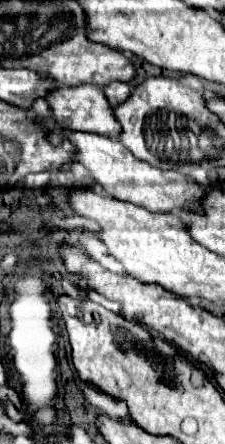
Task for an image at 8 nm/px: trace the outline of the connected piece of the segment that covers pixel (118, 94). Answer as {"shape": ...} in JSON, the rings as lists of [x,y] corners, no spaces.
{"shape":[[[113,82],[109,86],[103,88],[109,104],[115,108],[117,104],[123,104],[127,98],[129,98],[129,92],[131,92],[131,86],[125,84],[125,82]]]}

